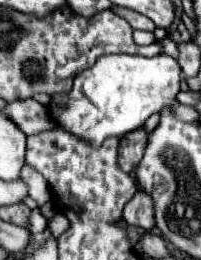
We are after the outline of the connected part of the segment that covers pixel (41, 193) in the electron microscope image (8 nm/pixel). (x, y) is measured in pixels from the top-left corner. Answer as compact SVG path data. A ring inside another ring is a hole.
M24 165L24 171L20 173L20 179L28 185L28 195L38 203L38 207L42 207L44 203L50 201L48 185L46 185L44 179L42 179L40 175L36 175L36 171L32 171L28 165Z

